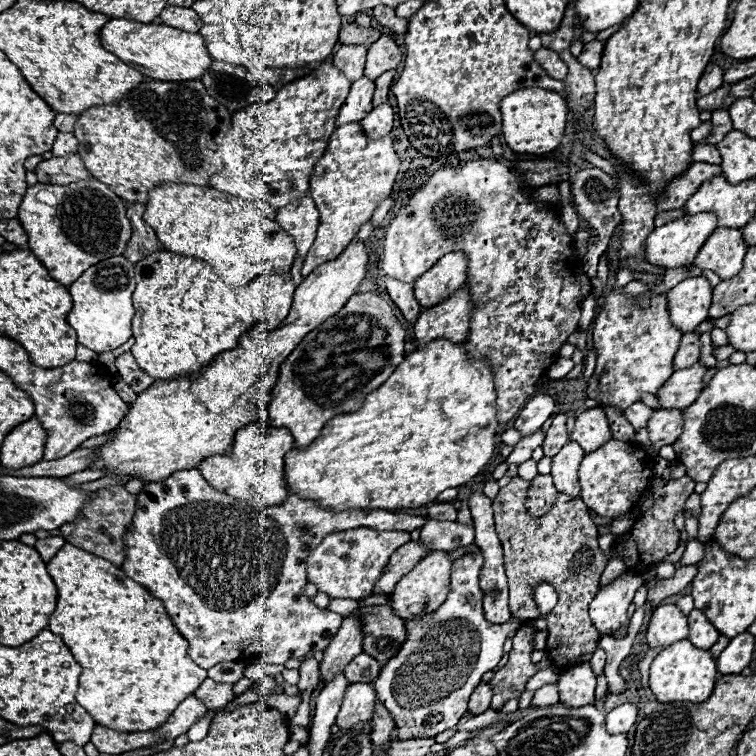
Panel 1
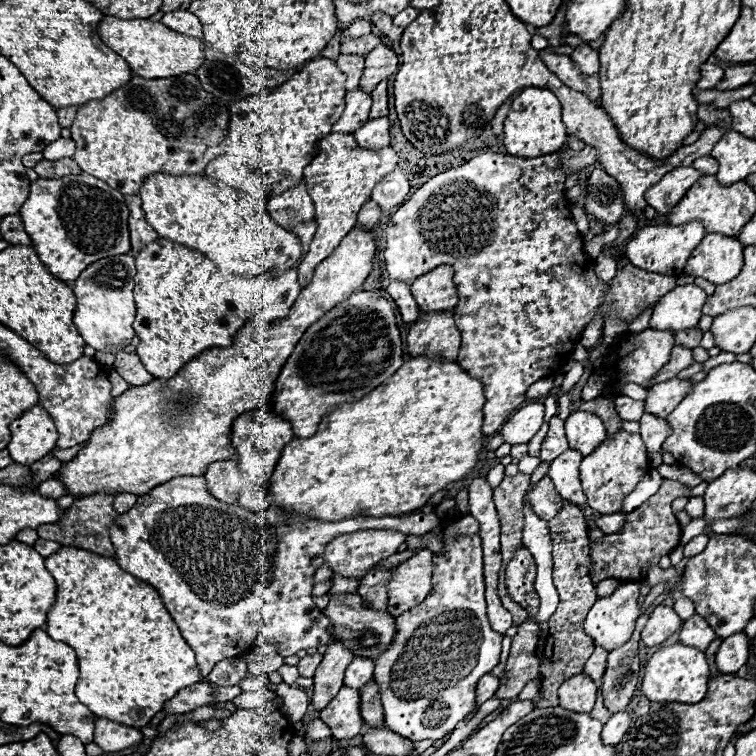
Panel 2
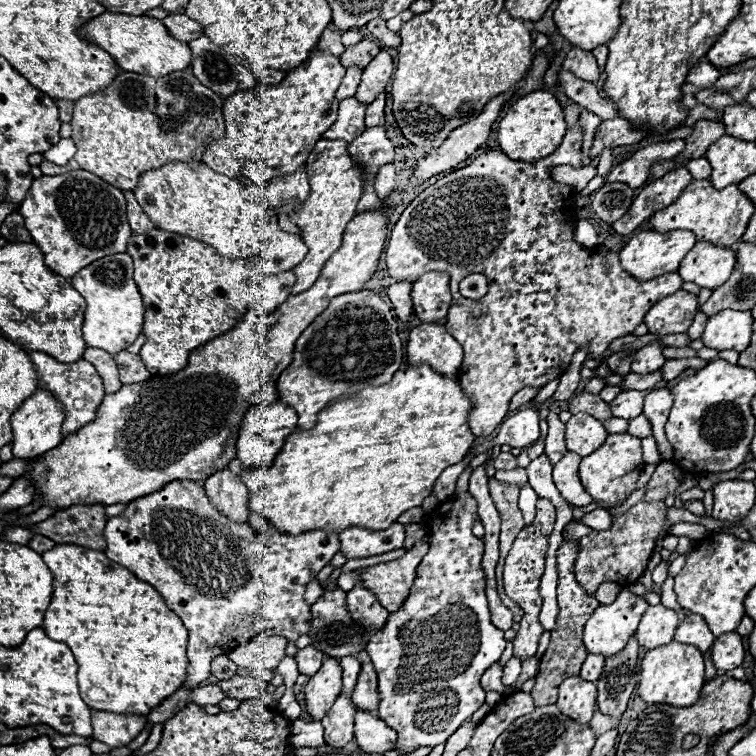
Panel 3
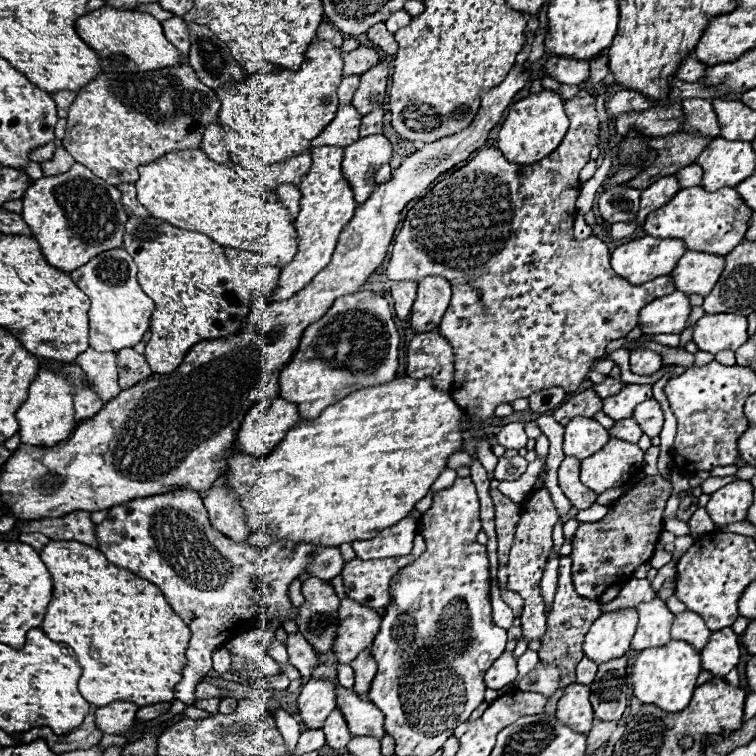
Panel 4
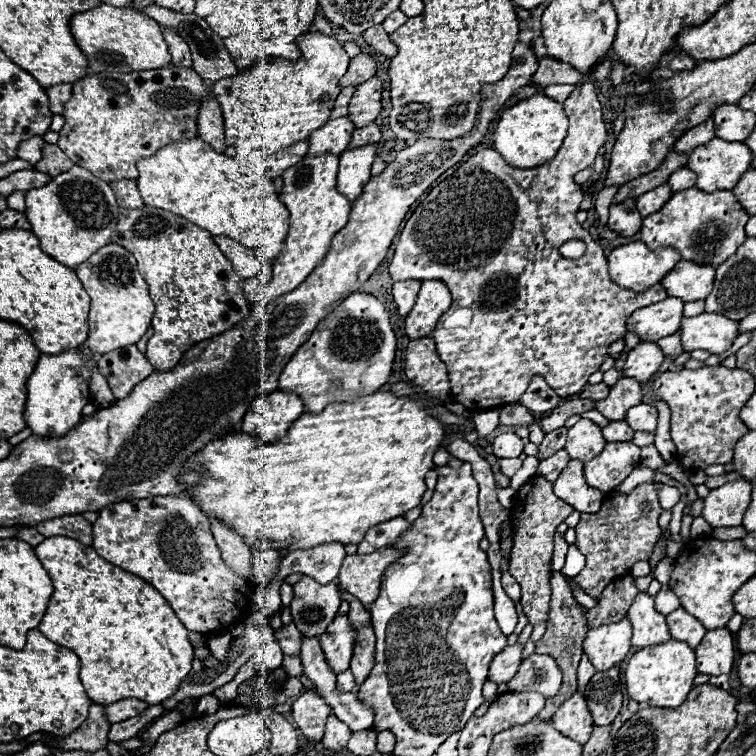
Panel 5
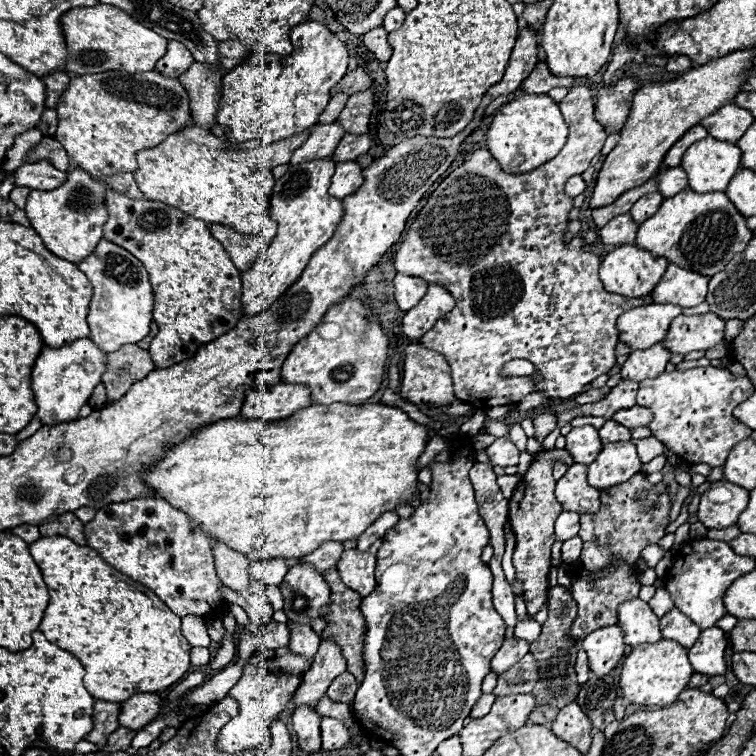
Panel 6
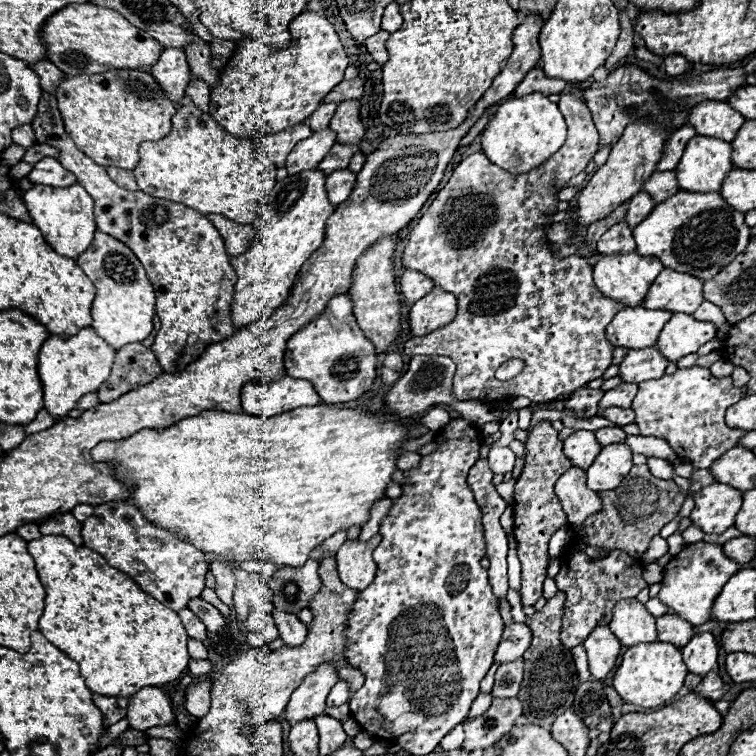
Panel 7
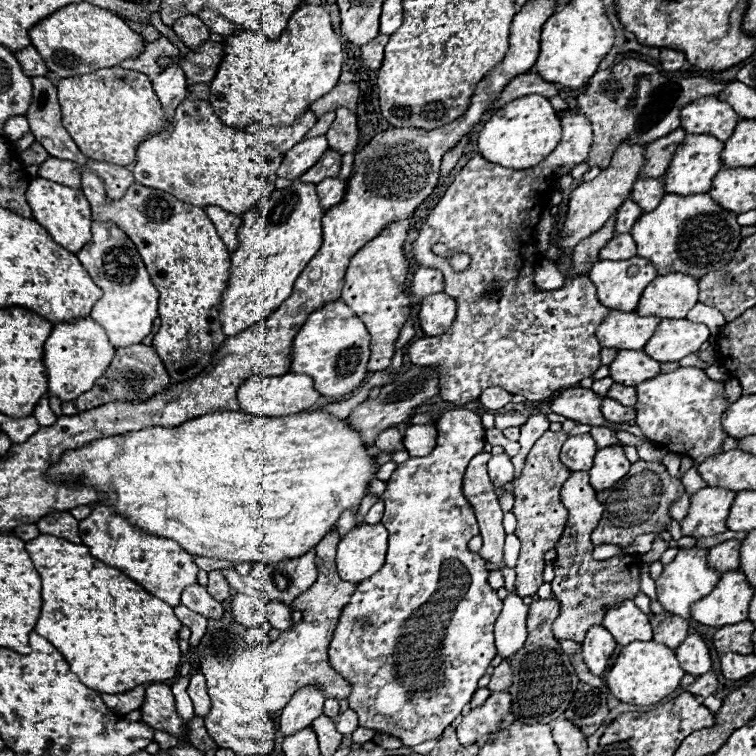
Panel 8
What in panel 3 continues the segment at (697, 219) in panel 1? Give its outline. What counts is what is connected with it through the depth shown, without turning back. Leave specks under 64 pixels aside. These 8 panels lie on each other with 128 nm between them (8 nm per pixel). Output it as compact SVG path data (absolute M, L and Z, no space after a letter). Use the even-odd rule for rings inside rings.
M644 230L636 234L620 252L622 266L634 274L638 280L650 280L654 276L662 276L666 272L676 272L680 268L682 258L694 248L696 236L690 230L670 230L670 232L654 232Z

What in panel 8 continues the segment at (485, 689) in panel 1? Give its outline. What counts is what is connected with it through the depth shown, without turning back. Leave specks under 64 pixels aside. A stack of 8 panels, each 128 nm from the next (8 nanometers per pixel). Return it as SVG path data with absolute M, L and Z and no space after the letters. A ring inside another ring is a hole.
M510 594L504 600L502 612L500 612L500 616L496 620L496 628L494 628L496 648L498 648L500 658L514 656L514 652L518 652L522 648L522 644L526 642L526 638L528 638L526 614L528 614L528 606L516 594Z

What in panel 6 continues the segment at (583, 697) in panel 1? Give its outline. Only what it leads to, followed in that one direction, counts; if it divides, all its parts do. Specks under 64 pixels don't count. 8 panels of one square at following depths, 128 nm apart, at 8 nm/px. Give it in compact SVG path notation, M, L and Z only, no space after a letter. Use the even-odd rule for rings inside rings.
M572 702L566 708L562 708L556 716L556 720L552 722L552 732L570 742L574 748L578 748L582 754L588 752L590 742L592 742L592 724L588 720L588 716L582 712L582 708Z

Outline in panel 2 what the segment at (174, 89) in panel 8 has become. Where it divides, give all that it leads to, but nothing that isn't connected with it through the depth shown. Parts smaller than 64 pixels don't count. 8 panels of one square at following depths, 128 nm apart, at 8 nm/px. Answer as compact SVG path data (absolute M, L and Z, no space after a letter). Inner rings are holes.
M174 10L174 12L166 12L162 18L162 24L166 24L172 30L178 30L182 34L194 36L194 38L202 38L202 24L200 20L190 14L188 10Z

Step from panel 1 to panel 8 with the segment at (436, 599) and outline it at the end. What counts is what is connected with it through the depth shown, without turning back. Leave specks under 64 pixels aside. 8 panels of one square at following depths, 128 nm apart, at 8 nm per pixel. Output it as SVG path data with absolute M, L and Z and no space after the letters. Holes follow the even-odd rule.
M362 524L350 530L338 544L336 566L346 582L360 584L368 580L384 564L388 532L382 524Z

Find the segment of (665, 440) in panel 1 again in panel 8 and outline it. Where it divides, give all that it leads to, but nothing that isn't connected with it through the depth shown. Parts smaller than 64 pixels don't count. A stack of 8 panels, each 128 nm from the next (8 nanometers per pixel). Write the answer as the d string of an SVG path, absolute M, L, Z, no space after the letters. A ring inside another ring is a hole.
M594 426L594 428L590 430L590 436L594 436L598 448L608 448L608 446L618 444L616 432L614 432L612 428L606 428L606 426Z

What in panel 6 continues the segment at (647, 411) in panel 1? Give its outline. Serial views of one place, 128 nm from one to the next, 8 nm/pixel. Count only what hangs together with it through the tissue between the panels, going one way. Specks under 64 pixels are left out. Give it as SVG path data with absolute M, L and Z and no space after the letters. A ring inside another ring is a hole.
M620 380L618 386L614 386L610 390L610 394L604 396L600 402L558 412L558 426L564 426L566 422L570 422L576 416L602 416L602 418L610 420L610 416L614 416L614 412L636 406L636 390L638 390L638 382Z

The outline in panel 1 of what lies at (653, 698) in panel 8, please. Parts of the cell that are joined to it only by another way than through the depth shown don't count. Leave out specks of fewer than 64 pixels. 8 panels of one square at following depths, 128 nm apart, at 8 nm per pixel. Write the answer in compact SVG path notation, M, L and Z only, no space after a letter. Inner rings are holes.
M678 640L664 648L650 666L650 686L658 702L704 702L716 686L716 662L708 650L698 650L690 640Z

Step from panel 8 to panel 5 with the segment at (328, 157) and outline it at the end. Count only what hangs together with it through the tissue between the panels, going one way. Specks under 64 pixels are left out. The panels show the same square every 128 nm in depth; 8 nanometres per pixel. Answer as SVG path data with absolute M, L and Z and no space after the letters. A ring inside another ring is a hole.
M370 122L368 126L354 130L348 148L358 148L362 144L372 144L372 142L378 142L378 140L380 140L380 128L376 126L376 122Z

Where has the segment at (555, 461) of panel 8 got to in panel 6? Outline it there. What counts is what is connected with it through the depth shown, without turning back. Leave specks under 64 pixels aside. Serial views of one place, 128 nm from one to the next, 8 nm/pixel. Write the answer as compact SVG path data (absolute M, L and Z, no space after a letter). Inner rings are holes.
M540 414L534 418L534 428L536 428L536 440L542 442L554 428L558 426L558 420L556 420L556 414ZM540 450L534 456L534 462L526 476L520 480L516 486L512 498L510 498L510 524L512 532L516 534L516 548L514 548L514 568L516 576L522 582L522 594L524 602L528 606L528 614L534 616L540 612L540 608L548 602L548 572L552 568L552 558L550 550L554 544L554 522L558 514L562 512L562 506L558 504L554 496L554 484L556 480L552 478L552 466L556 460L568 460L570 464L574 462L572 456L566 450Z

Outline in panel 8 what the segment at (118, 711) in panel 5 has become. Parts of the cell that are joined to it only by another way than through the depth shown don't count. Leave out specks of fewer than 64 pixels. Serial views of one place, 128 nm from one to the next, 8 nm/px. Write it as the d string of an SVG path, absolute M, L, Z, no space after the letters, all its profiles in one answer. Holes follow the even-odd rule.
M152 684L146 688L144 696L144 706L140 708L142 712L142 722L156 728L170 732L178 738L186 738L186 724L176 712L174 706L174 696L170 686L166 684Z

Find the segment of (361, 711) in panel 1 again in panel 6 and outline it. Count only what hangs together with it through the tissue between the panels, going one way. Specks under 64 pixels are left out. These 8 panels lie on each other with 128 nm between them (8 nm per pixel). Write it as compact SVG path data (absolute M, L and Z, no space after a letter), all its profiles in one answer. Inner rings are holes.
M322 718L322 750L338 750L350 742L350 730L336 718Z

